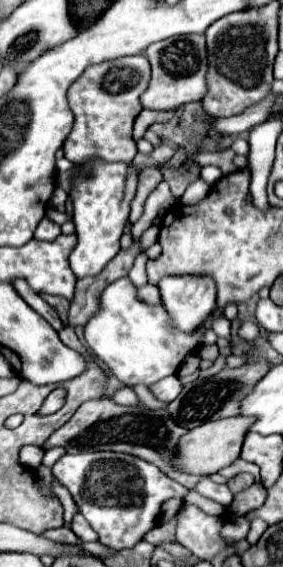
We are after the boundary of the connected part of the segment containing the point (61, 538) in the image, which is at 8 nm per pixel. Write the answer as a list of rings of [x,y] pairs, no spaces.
[[[67,526],[45,530],[43,536],[49,538],[49,540],[53,540],[53,542],[67,542],[67,544],[77,544],[77,542],[79,542],[79,538],[77,538],[77,536],[71,532],[71,528],[67,528]]]

